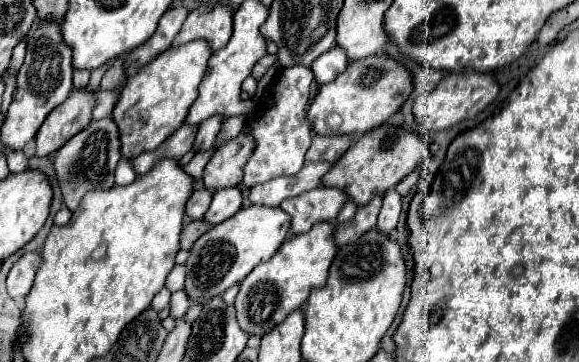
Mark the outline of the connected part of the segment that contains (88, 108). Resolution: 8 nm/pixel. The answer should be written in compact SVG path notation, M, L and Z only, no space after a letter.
M73 89L71 95L47 115L43 127L35 135L35 155L51 155L63 147L73 135L91 123L91 113L97 105L97 91Z

